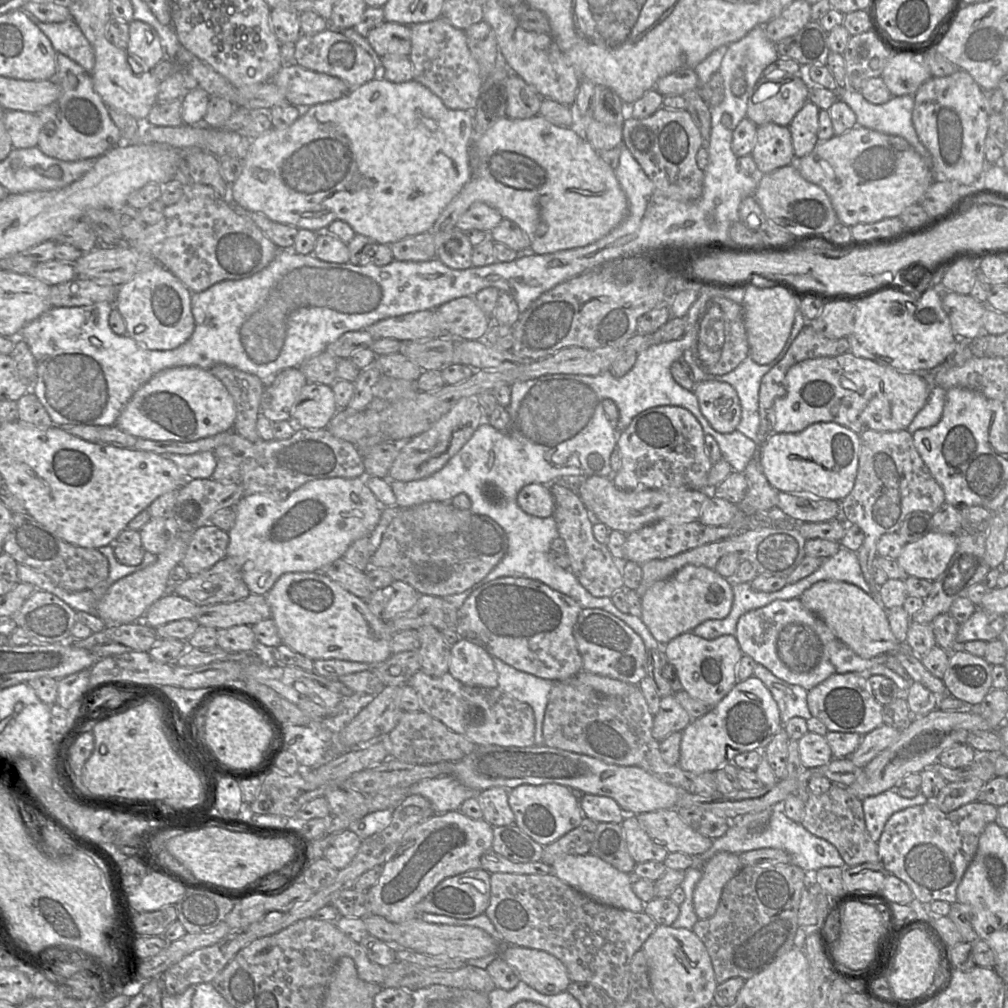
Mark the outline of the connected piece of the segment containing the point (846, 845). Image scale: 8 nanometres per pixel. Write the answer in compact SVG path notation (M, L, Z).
M832 784L823 794L810 793L801 824L813 835L835 846L847 867L879 862L877 842L873 841L866 828L863 800L851 794L846 787Z

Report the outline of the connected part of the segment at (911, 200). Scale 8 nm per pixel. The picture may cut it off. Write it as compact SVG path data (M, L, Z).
M859 125L845 132L842 135L833 136L827 141L819 141L815 148L808 155L796 159L794 155L794 162L800 175L807 180L819 187L821 187L829 196L832 206L836 212L838 221L848 227L852 227L859 223L875 223L886 218L899 217L901 213L909 206L914 204L920 204L920 200L924 196L926 190L935 180L935 173L930 164L928 164L913 148L913 146L904 138L899 136L893 136L884 134L875 130L871 130Z

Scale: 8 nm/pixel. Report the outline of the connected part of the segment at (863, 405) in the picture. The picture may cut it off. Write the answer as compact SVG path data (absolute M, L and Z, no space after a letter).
M851 352L798 362L789 368L785 379L786 395L774 403L774 433L798 433L818 422L835 422L858 435L866 431L906 430L927 403L931 390L927 381L917 372L882 366L872 360L856 357Z

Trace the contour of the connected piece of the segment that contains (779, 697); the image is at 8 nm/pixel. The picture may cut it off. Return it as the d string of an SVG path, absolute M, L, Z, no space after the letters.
M755 663L753 676L760 679L771 692L778 705L783 728L793 717L801 717L807 721L812 717L807 704L807 690L777 678L759 663Z

